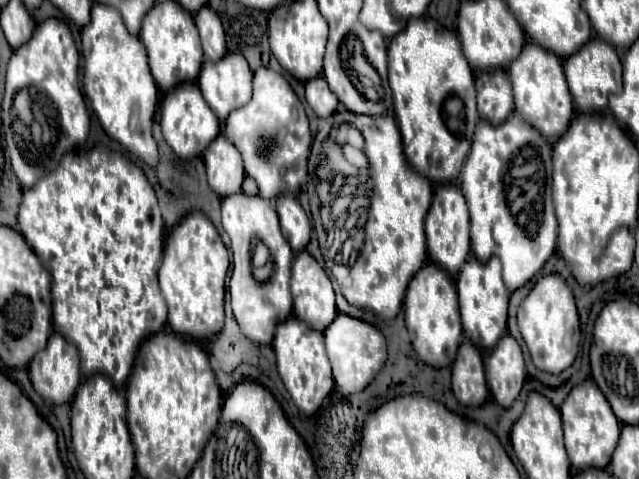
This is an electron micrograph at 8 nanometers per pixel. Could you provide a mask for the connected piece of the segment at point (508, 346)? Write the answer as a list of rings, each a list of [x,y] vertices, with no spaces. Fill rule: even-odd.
[[[506,334],[486,356],[486,382],[494,400],[502,408],[510,408],[526,380],[524,356],[518,342]]]

